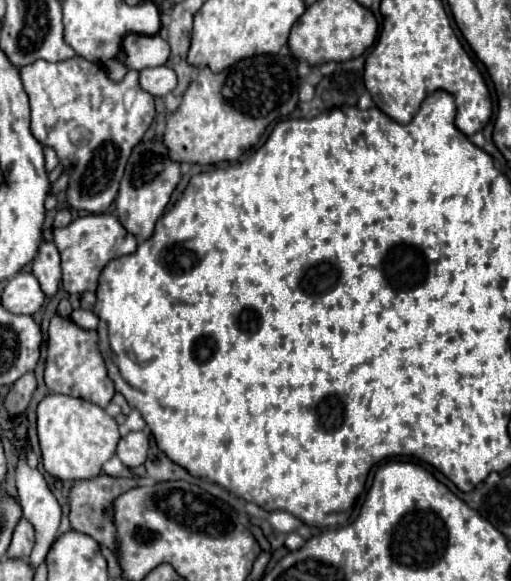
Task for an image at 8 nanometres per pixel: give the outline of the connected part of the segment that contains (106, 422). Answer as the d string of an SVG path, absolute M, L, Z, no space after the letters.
M47 395L36 410L37 435L43 453L43 465L49 475L59 481L91 479L99 475L101 465L115 455L119 441L119 429L113 417L99 405L71 397L71 395Z

